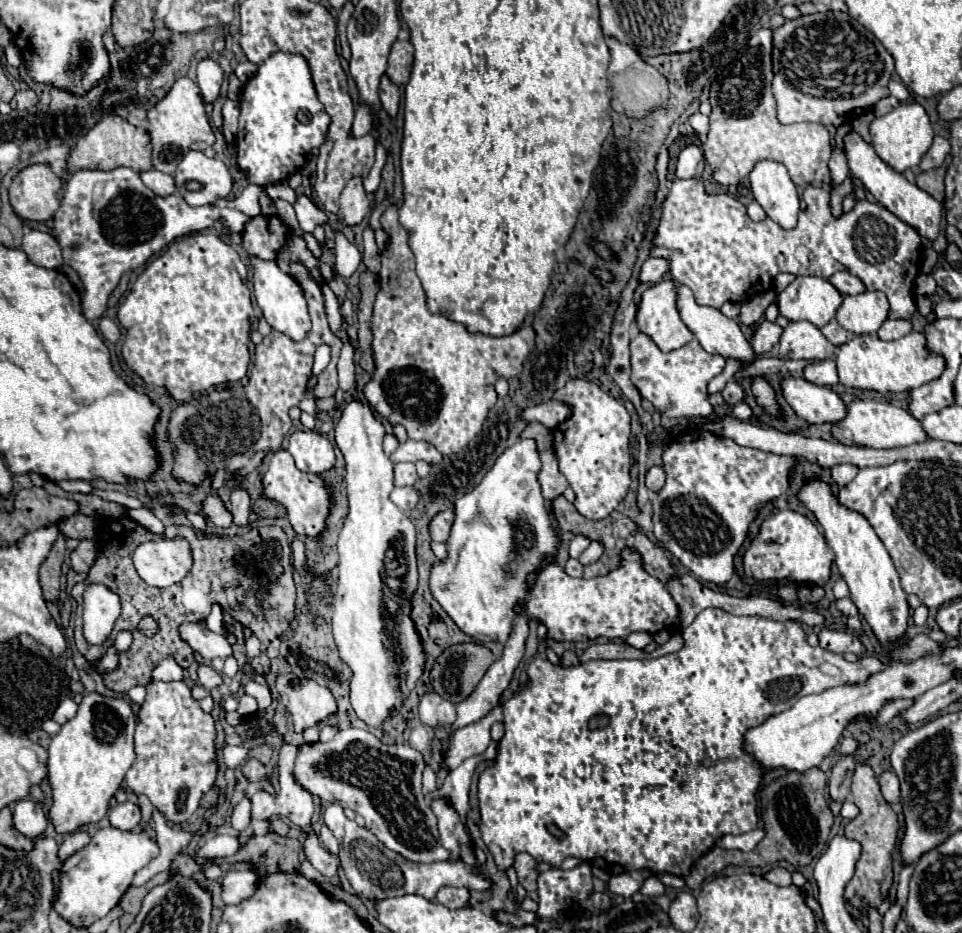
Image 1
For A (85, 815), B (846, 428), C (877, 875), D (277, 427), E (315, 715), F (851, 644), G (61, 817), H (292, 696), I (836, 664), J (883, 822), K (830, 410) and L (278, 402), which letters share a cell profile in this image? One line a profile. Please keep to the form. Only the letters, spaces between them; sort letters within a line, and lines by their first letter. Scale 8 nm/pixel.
A G
B
C J
D L
E H
F
I
K

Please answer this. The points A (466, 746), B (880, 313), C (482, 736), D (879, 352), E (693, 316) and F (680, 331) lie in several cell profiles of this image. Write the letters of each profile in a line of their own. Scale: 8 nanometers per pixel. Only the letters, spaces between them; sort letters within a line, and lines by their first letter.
A C
B
D
E
F

